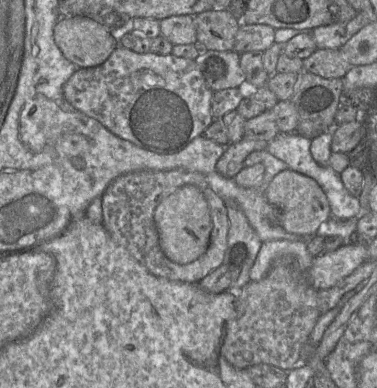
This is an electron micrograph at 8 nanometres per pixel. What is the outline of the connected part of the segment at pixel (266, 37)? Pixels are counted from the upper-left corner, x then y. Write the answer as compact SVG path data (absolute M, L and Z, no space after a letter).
M240 24L235 36L234 50L238 54L265 51L273 43L275 29L265 24Z

